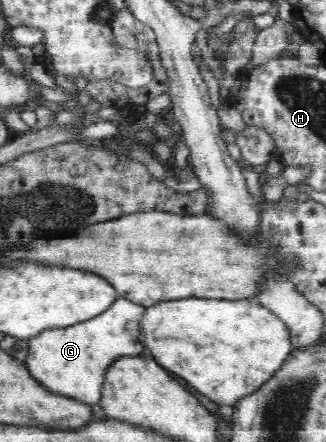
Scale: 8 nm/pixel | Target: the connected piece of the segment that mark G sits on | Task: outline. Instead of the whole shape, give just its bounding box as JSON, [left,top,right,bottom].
[25,297,146,405]

